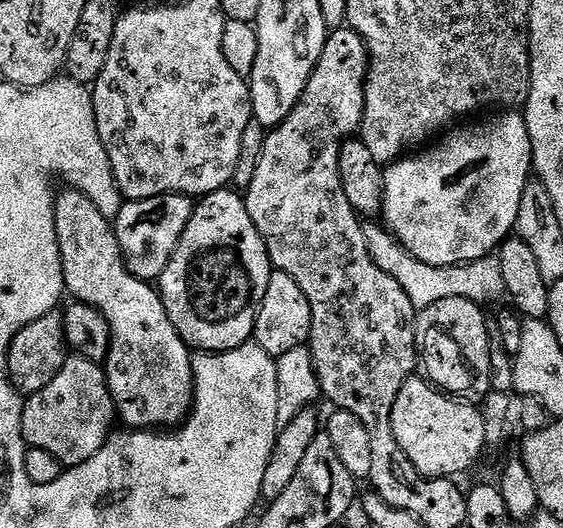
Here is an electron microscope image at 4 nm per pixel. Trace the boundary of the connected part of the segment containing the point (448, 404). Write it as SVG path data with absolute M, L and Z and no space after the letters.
M412 377L400 389L396 405L392 407L392 431L400 441L408 461L429 479L459 477L478 463L486 447L487 416L477 411L475 404L451 397L425 378Z

